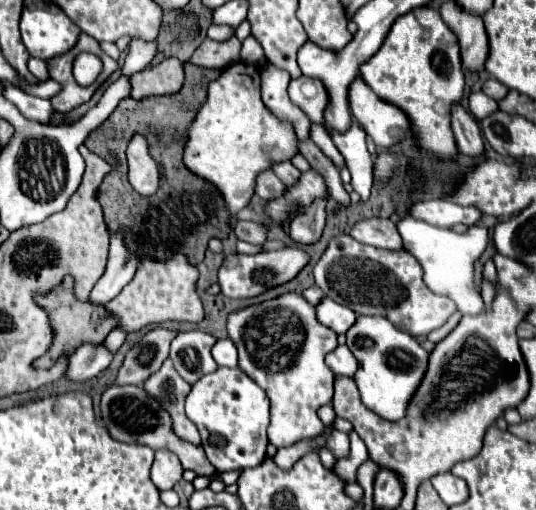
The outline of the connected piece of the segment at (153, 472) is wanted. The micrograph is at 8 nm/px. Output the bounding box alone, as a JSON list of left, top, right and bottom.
[150,451,184,491]

